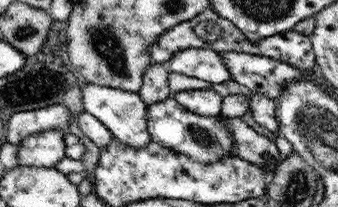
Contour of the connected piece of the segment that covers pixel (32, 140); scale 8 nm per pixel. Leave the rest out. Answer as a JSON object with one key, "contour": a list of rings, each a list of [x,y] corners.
{"contour":[[[42,130],[18,142],[16,161],[21,166],[51,168],[64,157],[63,130]]]}

